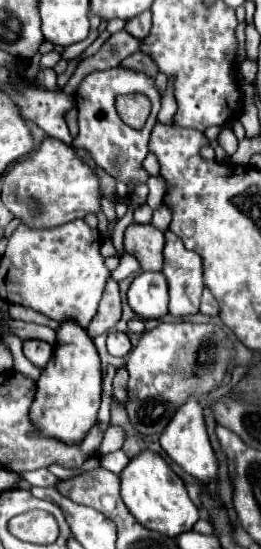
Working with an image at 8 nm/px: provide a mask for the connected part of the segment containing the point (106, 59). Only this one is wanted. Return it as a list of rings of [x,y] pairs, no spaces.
[[[122,30],[111,35],[111,37],[100,47],[100,51],[90,57],[90,59],[84,59],[76,71],[72,73],[72,77],[68,79],[66,87],[62,89],[64,93],[68,95],[74,95],[78,85],[82,83],[82,79],[92,73],[92,71],[98,71],[98,69],[112,69],[112,67],[118,67],[122,59],[126,59],[128,55],[136,53],[140,49],[141,41],[130,35],[127,31]]]

